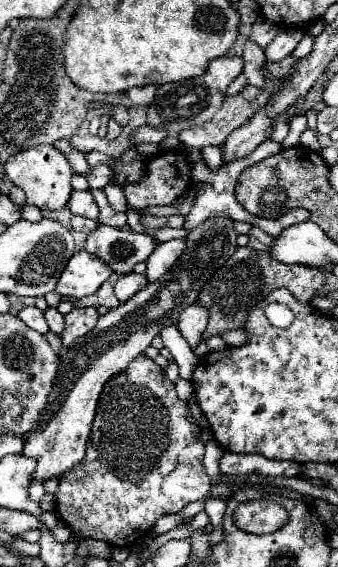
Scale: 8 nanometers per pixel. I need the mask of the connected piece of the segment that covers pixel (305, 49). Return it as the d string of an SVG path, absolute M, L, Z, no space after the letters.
M304 36L302 42L296 46L296 50L292 52L292 58L304 58L304 56L308 56L312 52L312 44L314 44L314 38Z

